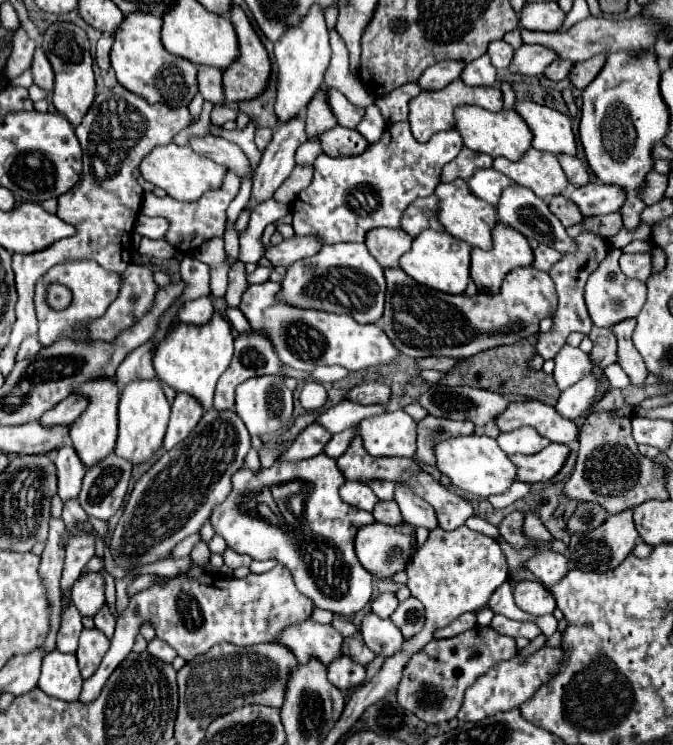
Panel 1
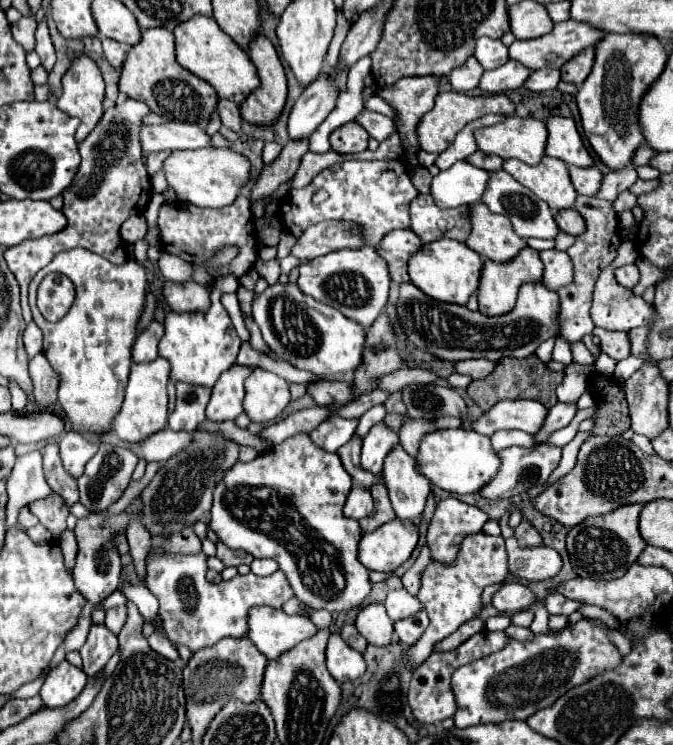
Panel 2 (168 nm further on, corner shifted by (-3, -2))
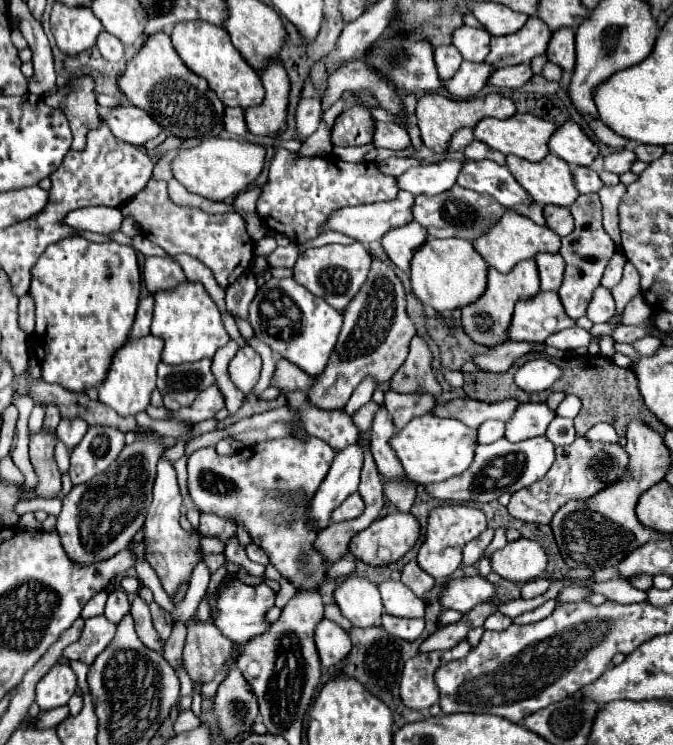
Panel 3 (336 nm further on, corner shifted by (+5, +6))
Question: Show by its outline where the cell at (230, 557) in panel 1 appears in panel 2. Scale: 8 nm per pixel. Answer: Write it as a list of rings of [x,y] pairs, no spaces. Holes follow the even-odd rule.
[[[218,541],[216,547],[218,547],[216,557],[218,557],[226,567],[238,567],[238,565],[242,565],[242,563],[250,565],[250,563],[254,561],[252,555],[248,555],[248,553],[244,553],[244,551],[232,551],[232,549],[228,549],[222,541]]]

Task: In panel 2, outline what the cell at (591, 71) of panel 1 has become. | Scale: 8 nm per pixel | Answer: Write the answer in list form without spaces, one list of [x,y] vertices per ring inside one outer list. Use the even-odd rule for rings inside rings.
[[[588,49],[584,51],[584,55],[576,55],[576,59],[570,59],[562,67],[562,81],[568,81],[580,87],[580,83],[584,83],[584,79],[590,75],[592,65],[594,65],[594,49]]]

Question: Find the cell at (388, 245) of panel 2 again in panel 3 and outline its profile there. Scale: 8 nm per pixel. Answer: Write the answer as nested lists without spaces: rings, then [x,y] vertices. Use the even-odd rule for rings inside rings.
[[[412,221],[404,227],[396,227],[388,231],[382,237],[382,247],[386,249],[388,257],[396,267],[400,267],[402,271],[410,271],[410,261],[414,253],[426,243],[426,239],[428,239],[428,231],[420,223]]]

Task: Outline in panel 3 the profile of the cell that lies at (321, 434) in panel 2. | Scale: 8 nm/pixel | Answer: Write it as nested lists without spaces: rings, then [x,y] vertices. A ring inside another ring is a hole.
[[[366,377],[366,379],[356,387],[356,391],[352,393],[352,397],[350,397],[350,401],[346,403],[344,411],[346,411],[348,415],[352,415],[354,411],[358,411],[360,405],[364,405],[366,401],[372,399],[372,393],[376,391],[376,387],[378,387],[378,381],[376,381],[374,377]]]

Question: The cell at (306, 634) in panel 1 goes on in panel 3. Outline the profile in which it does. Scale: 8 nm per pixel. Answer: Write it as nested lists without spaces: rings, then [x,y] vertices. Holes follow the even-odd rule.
[[[230,579],[230,581],[224,581],[224,585],[218,591],[216,607],[212,611],[212,623],[228,639],[244,645],[248,639],[252,639],[252,635],[260,635],[260,631],[268,629],[268,625],[264,623],[264,615],[270,607],[274,607],[274,591],[266,583],[244,585],[244,583],[238,583],[236,579]]]

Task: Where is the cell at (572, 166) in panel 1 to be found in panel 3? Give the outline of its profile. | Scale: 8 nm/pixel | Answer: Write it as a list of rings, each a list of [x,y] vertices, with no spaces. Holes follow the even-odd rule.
[[[572,167],[572,175],[580,193],[596,193],[604,187],[602,179],[590,167]]]

